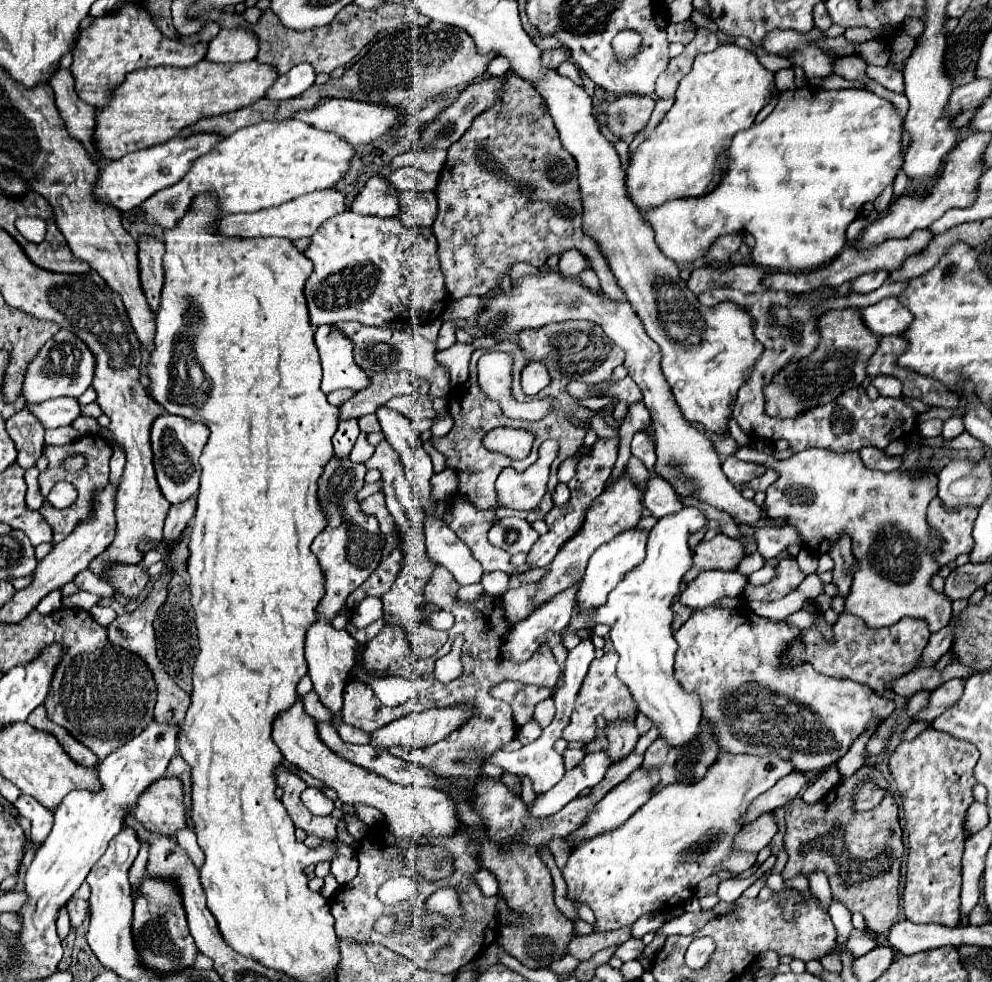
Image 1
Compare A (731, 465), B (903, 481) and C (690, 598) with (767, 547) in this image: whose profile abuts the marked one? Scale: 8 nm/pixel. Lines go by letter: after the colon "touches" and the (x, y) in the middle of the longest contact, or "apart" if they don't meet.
A: apart
B: touches (796, 533)
C: apart

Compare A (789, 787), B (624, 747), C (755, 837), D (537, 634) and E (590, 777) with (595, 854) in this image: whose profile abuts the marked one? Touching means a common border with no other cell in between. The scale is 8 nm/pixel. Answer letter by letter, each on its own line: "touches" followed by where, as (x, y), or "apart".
A: touches (761, 794)
B: apart
C: touches (737, 849)
D: apart
E: apart

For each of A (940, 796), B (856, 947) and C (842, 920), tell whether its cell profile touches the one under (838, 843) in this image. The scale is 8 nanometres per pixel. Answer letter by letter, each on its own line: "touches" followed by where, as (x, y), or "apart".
A: touches (900, 815)
B: touches (873, 933)
C: touches (843, 904)

